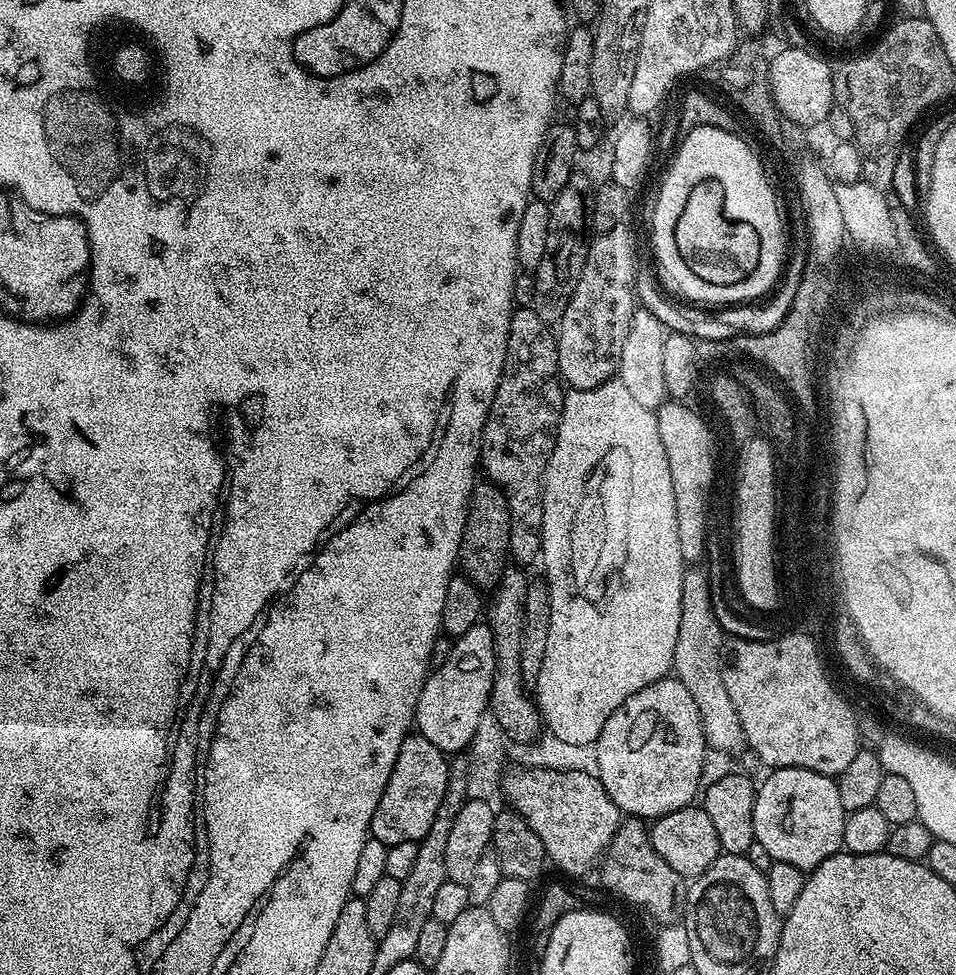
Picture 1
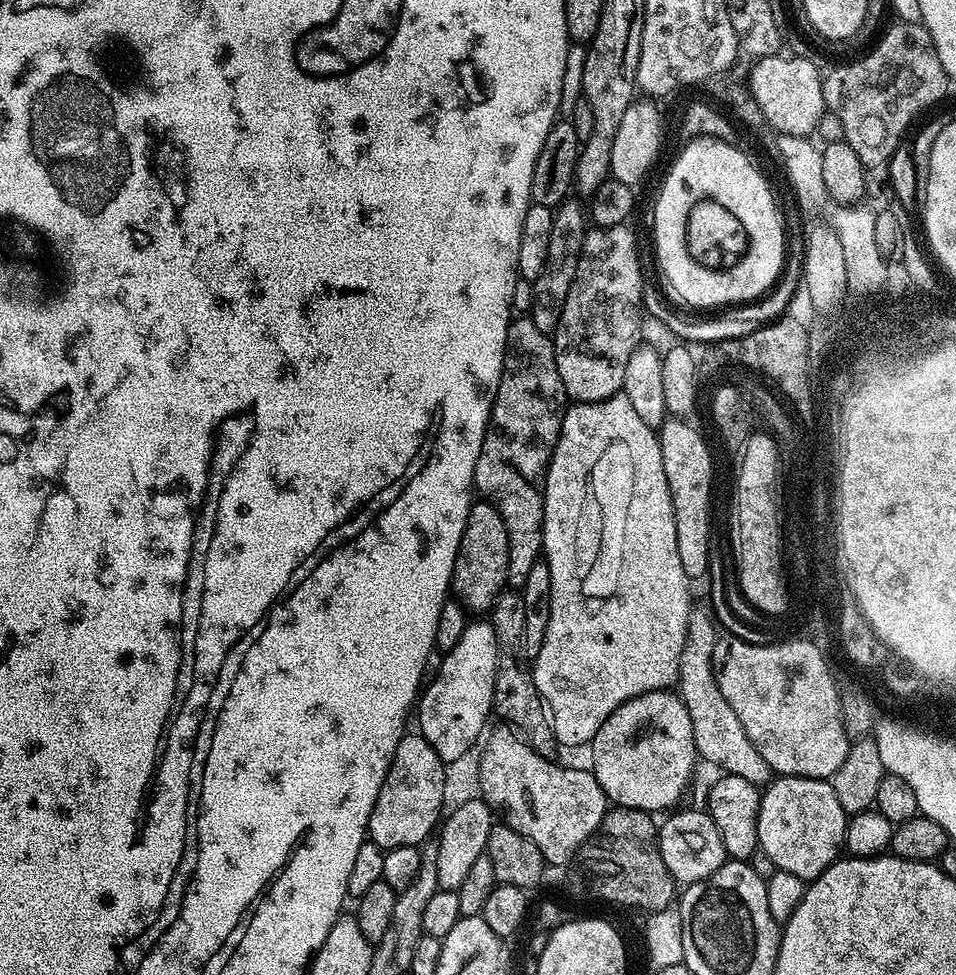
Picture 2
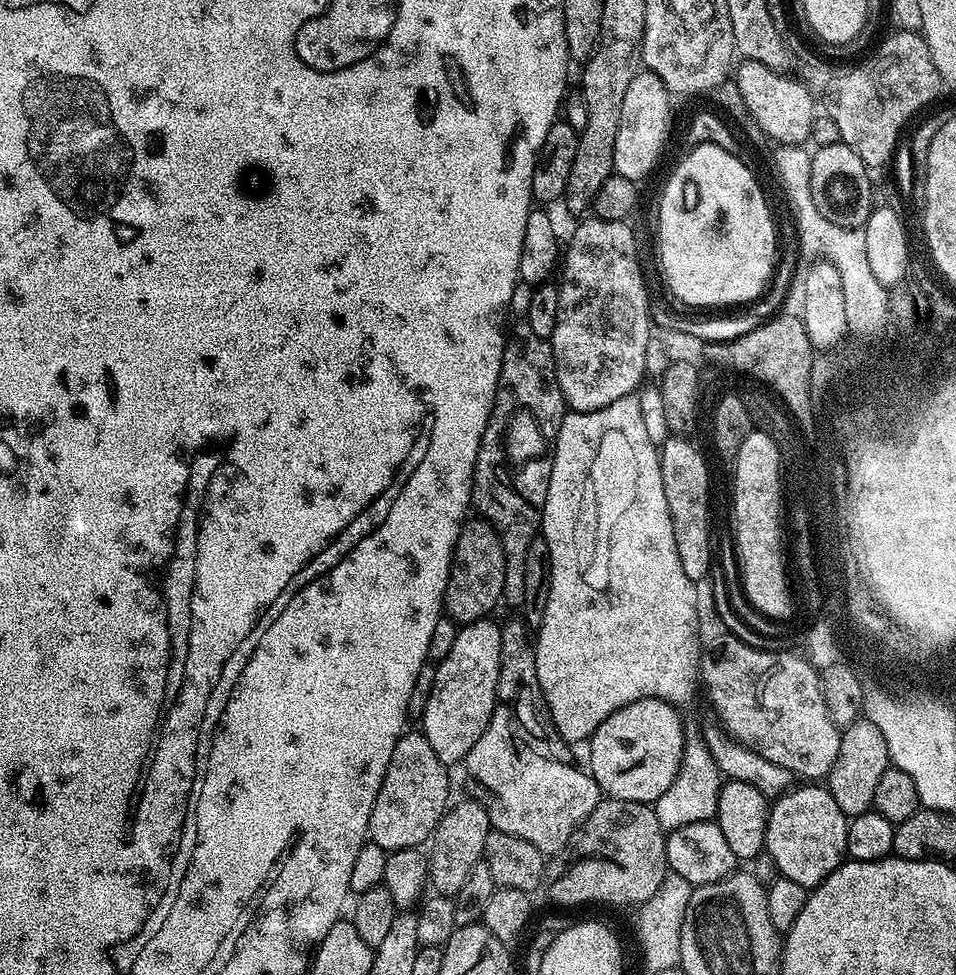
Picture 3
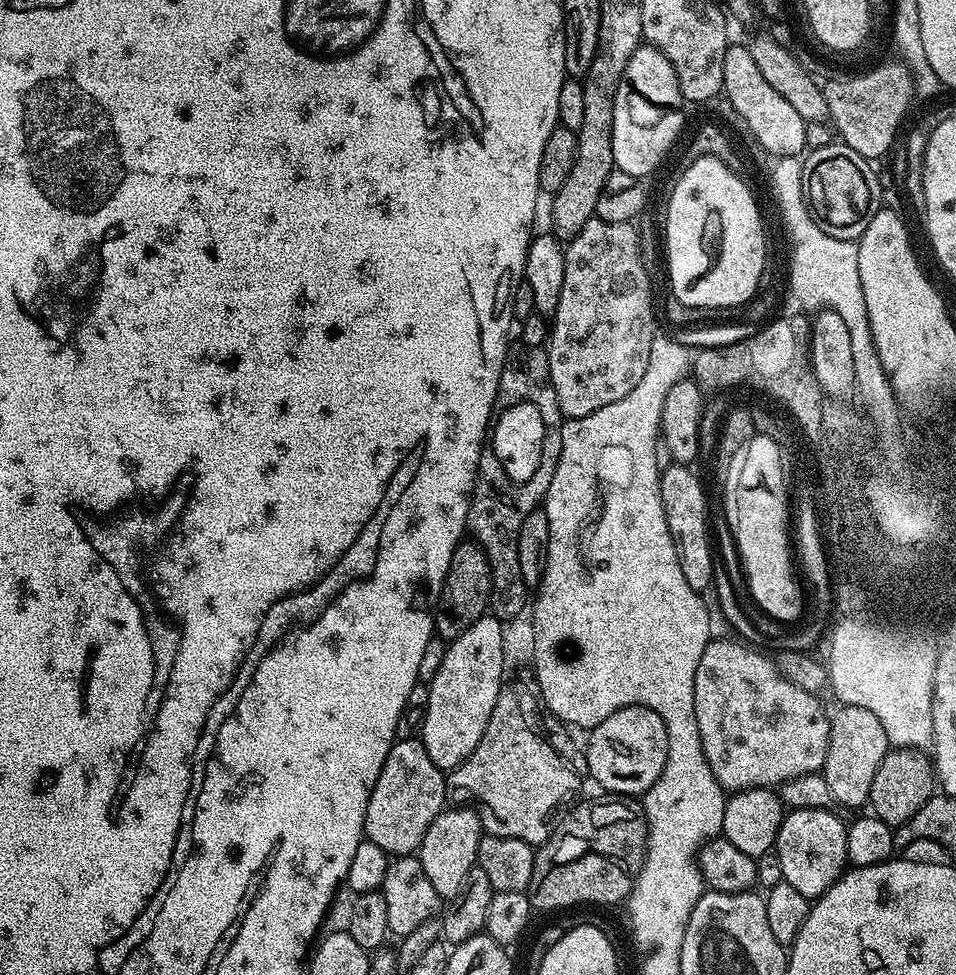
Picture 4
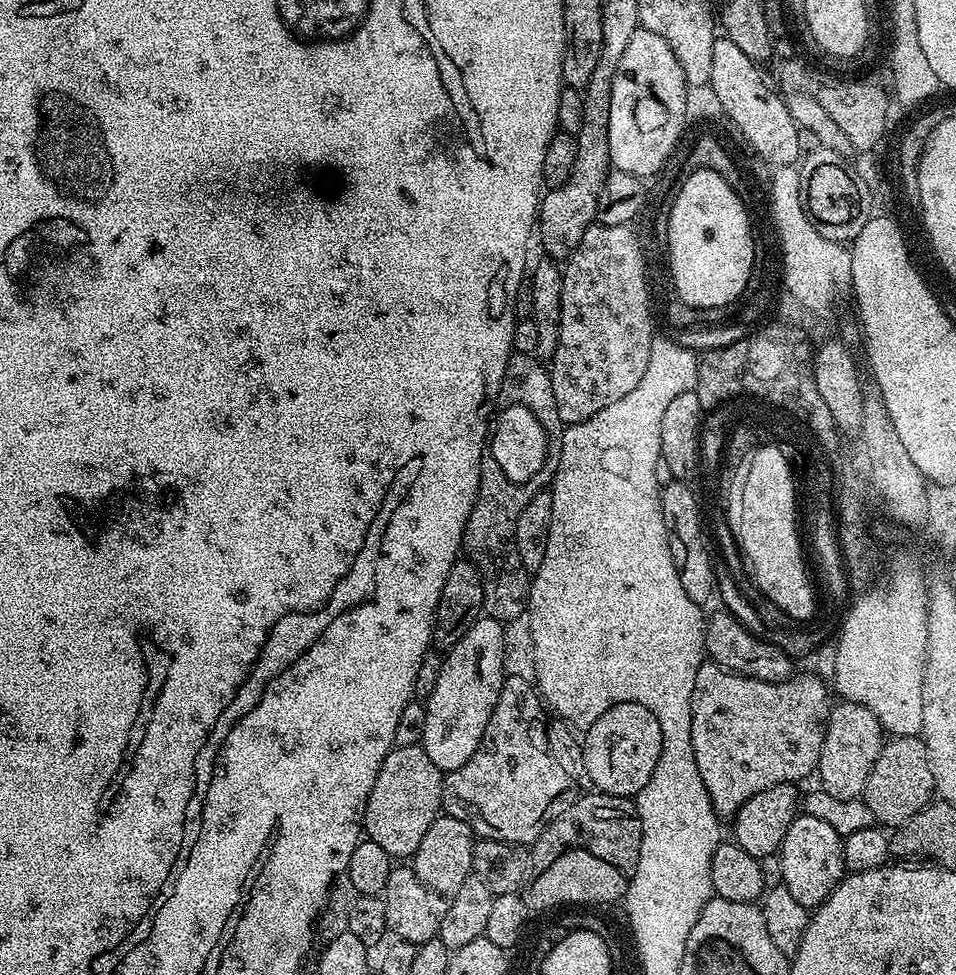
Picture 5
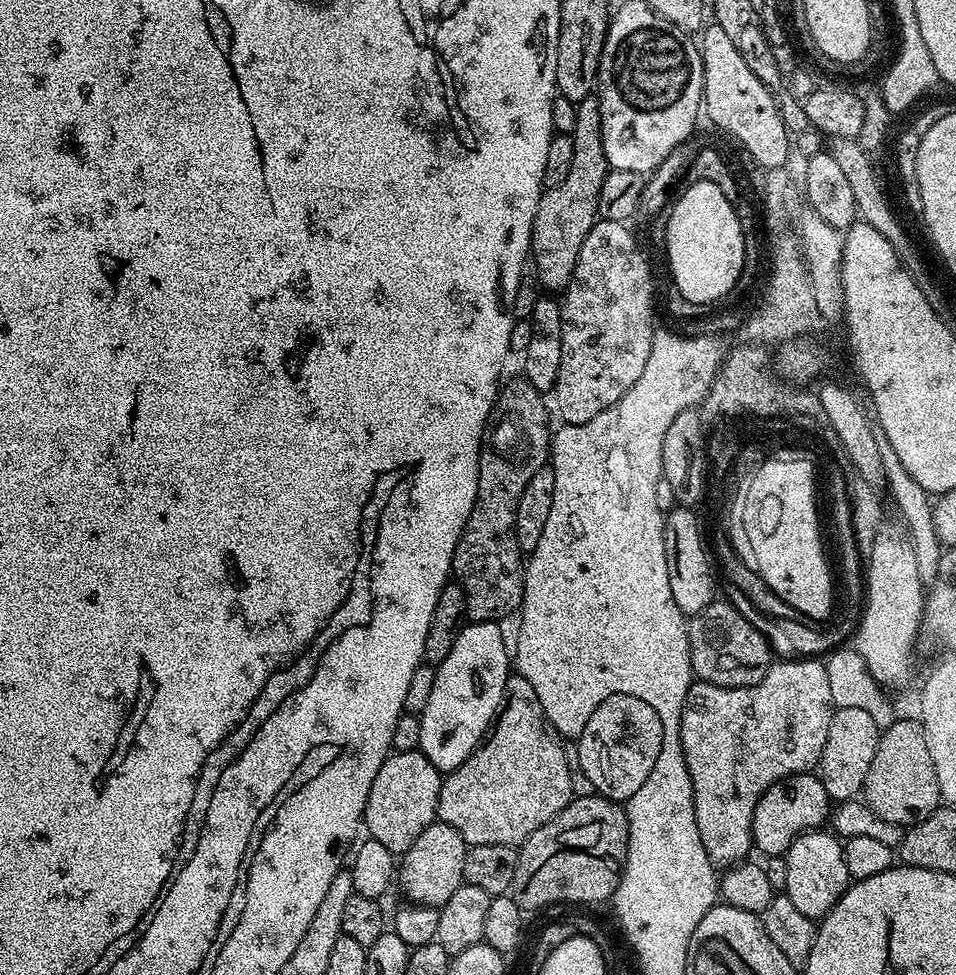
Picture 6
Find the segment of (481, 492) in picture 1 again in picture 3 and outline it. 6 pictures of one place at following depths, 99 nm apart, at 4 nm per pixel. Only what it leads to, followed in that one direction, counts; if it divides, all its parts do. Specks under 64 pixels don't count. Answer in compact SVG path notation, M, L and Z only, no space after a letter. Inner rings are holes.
M483 518L472 519L465 519L464 524L460 527L458 542L452 551L452 565L444 591L444 612L447 619L455 620L460 626L472 624L476 620L482 620L493 615L492 611L495 610L496 603L499 605L504 595L504 579L506 578L504 551L496 527Z

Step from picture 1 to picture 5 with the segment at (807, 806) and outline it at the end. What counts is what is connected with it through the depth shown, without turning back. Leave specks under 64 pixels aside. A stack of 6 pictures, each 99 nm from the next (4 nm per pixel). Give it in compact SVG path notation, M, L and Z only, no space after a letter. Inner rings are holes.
M797 815L790 830L786 830L778 855L782 862L782 886L810 910L819 908L846 875L843 839L829 824L822 822L822 818Z

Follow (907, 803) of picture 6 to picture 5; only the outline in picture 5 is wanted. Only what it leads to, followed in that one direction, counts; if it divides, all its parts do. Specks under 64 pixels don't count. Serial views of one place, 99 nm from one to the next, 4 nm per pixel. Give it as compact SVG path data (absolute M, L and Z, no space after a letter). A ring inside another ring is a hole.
M894 736L883 745L865 784L863 800L880 826L905 824L918 810L933 803L936 783L930 770L930 754L920 736Z

